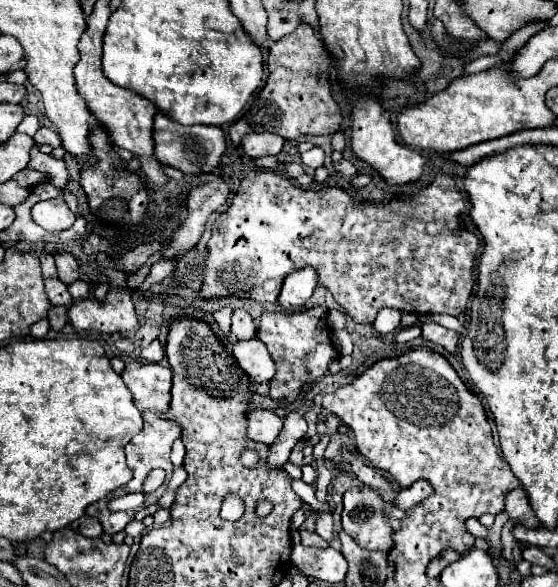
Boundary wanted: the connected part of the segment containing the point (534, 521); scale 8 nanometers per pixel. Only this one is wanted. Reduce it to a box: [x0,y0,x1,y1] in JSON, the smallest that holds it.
[505,487,541,527]

